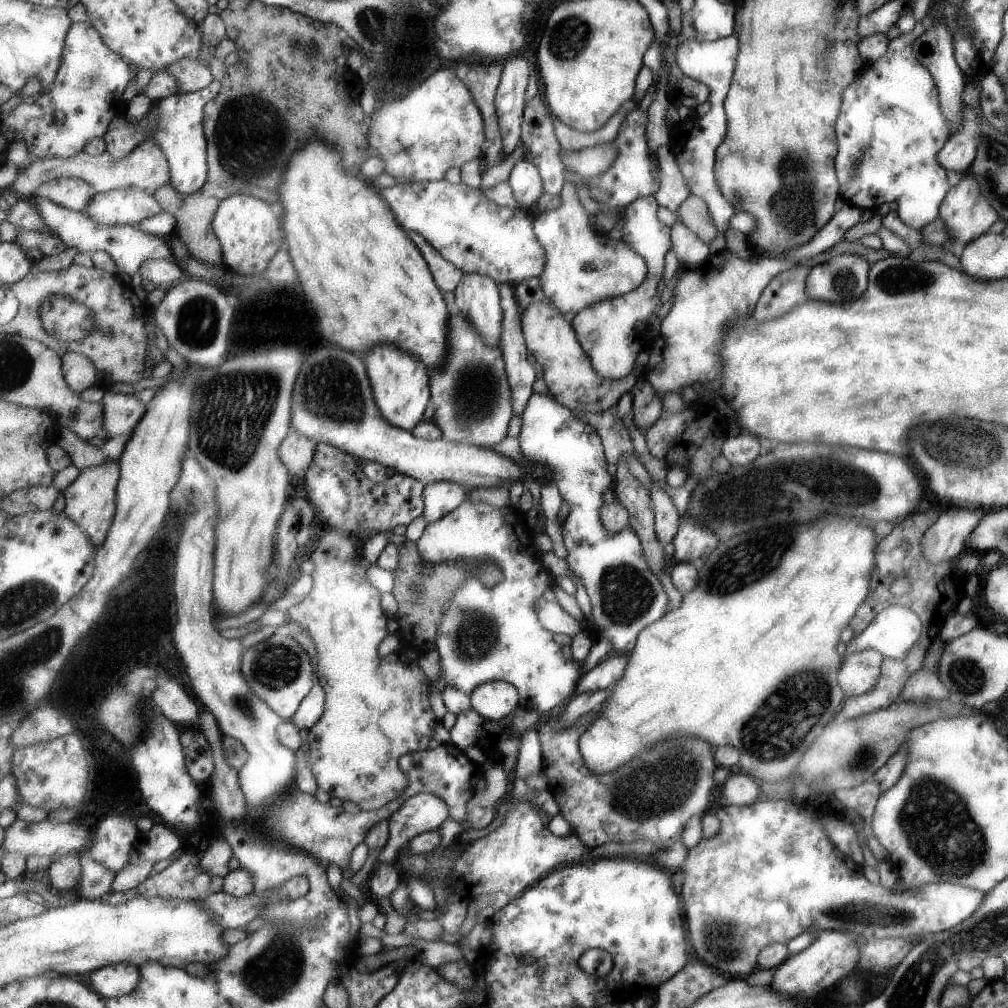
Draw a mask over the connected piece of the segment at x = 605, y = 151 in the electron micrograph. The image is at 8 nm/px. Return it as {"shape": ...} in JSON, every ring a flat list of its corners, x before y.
{"shape":[[605,143,571,152,562,148,562,159,567,167,579,173,583,180,593,179,616,161,618,148,615,143]]}

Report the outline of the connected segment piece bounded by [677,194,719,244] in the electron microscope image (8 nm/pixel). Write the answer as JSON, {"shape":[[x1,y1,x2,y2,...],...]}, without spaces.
{"shape":[[691,194,681,204,677,213,680,219,707,244,711,240,715,240,715,236,719,234,715,221,711,214,709,214,709,208,707,208,707,202,705,202,704,198]]}

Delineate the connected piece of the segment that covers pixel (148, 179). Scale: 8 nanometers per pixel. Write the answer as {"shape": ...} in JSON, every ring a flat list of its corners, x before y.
{"shape":[[140,137,137,148,121,160,115,160,109,152,100,155,90,155,84,150,79,152,78,155,69,158,35,158,33,164,26,171,18,172,17,177,8,189,17,196,33,198,38,186,48,180,61,177,77,177,91,184,96,193,137,187,155,195,162,186,172,182,170,162,157,141,141,139,142,137]]}

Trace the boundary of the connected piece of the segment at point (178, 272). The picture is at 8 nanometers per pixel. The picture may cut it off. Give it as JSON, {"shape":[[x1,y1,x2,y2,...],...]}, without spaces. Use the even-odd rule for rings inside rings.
{"shape":[[147,259,138,270,139,278,151,280,156,287,169,288,171,284,187,277,182,266,169,259]]}

